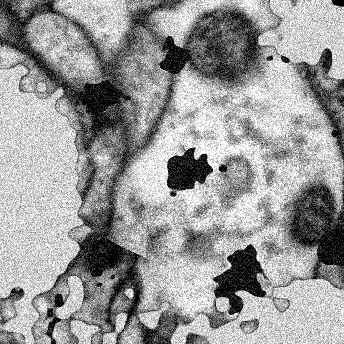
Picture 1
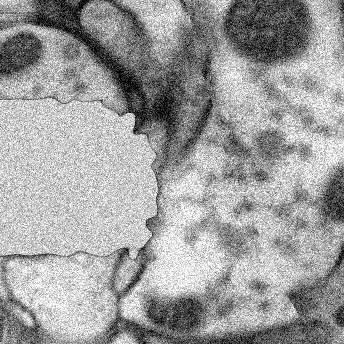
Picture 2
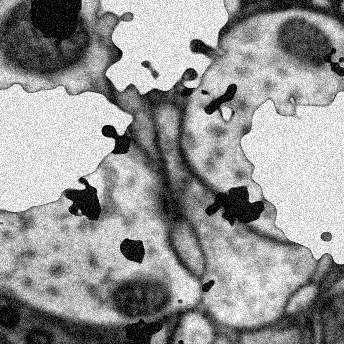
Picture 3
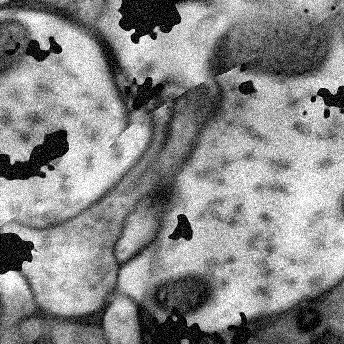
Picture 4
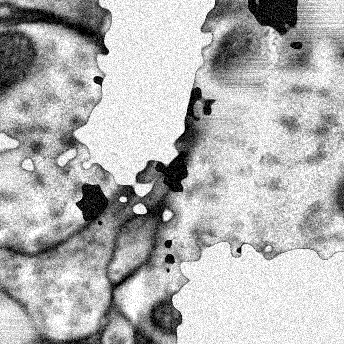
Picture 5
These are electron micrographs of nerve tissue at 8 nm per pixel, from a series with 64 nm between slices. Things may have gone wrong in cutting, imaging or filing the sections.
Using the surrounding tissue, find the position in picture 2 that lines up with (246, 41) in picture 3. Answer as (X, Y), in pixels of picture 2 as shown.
(74, 57)

